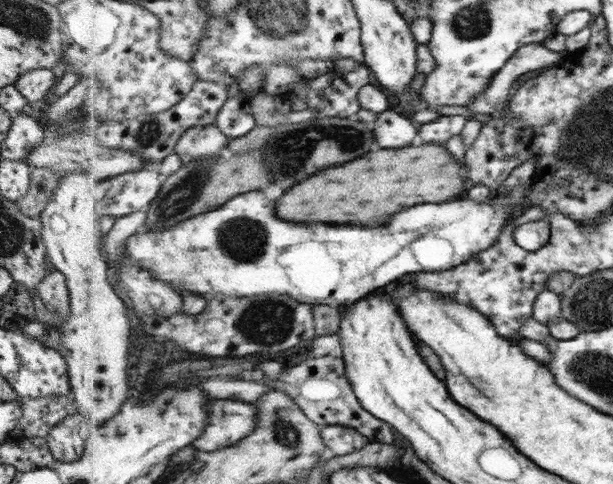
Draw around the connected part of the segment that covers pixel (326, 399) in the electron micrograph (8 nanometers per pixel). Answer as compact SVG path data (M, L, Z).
M339 352L329 353L317 359L305 360L301 364L292 368L284 367L282 375L280 375L280 377L276 380L266 377L264 371L246 371L246 373L242 375L244 375L244 379L240 376L238 377L239 380L256 382L264 381L264 383L268 383L268 385L270 385L271 390L286 393L296 404L301 407L302 410L305 411L308 418L311 418L312 421L318 423L321 427L340 425L346 428L356 429L361 435L370 438L372 442L387 444L394 443L394 436L396 437L396 434L392 431L393 426L386 421L382 421L382 419L377 419L374 415L372 415L372 413L369 413L367 409L362 407L362 404L354 393L352 385L350 385L350 381L348 381L348 377L346 377L346 362L344 362L342 354Z

